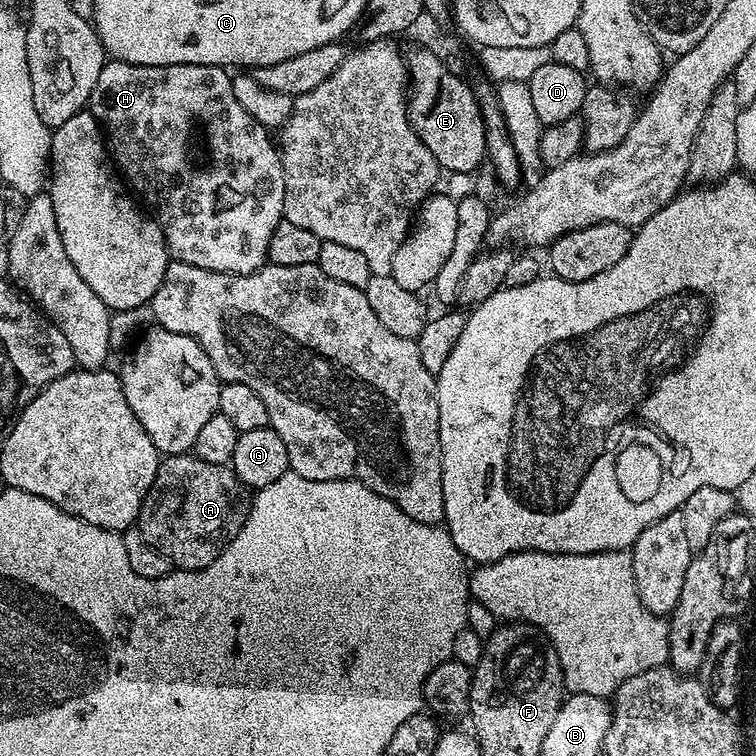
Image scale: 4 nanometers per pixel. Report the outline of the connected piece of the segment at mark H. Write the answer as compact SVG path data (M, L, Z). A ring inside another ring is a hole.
M109 59L104 65L102 74L98 74L98 82L94 82L94 90L92 91L92 98L90 101L90 111L93 118L98 121L104 133L105 141L110 149L110 155L119 171L122 173L123 179L130 185L133 193L141 192L144 195L144 200L153 208L154 219L160 225L164 232L164 241L168 244L168 251L172 260L181 260L190 266L198 266L206 270L214 270L215 272L229 272L235 276L245 276L251 272L258 271L259 268L265 267L268 258L268 247L270 246L270 238L274 235L274 226L278 226L281 220L284 219L284 195L286 194L286 182L284 181L284 171L282 170L282 162L280 161L280 154L277 145L268 137L269 129L264 127L258 121L251 117L250 114L242 108L237 98L234 98L234 86L232 85L233 77L227 75L225 69L218 64L167 64L166 66L142 66L141 64L127 64L121 60Z

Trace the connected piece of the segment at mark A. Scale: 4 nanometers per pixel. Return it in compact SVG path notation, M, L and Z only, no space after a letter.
M194 454L164 456L154 474L154 482L140 507L138 531L142 539L158 554L162 554L173 569L193 572L210 566L214 558L224 553L225 546L240 533L246 515L246 496L240 480L227 464L202 462Z

